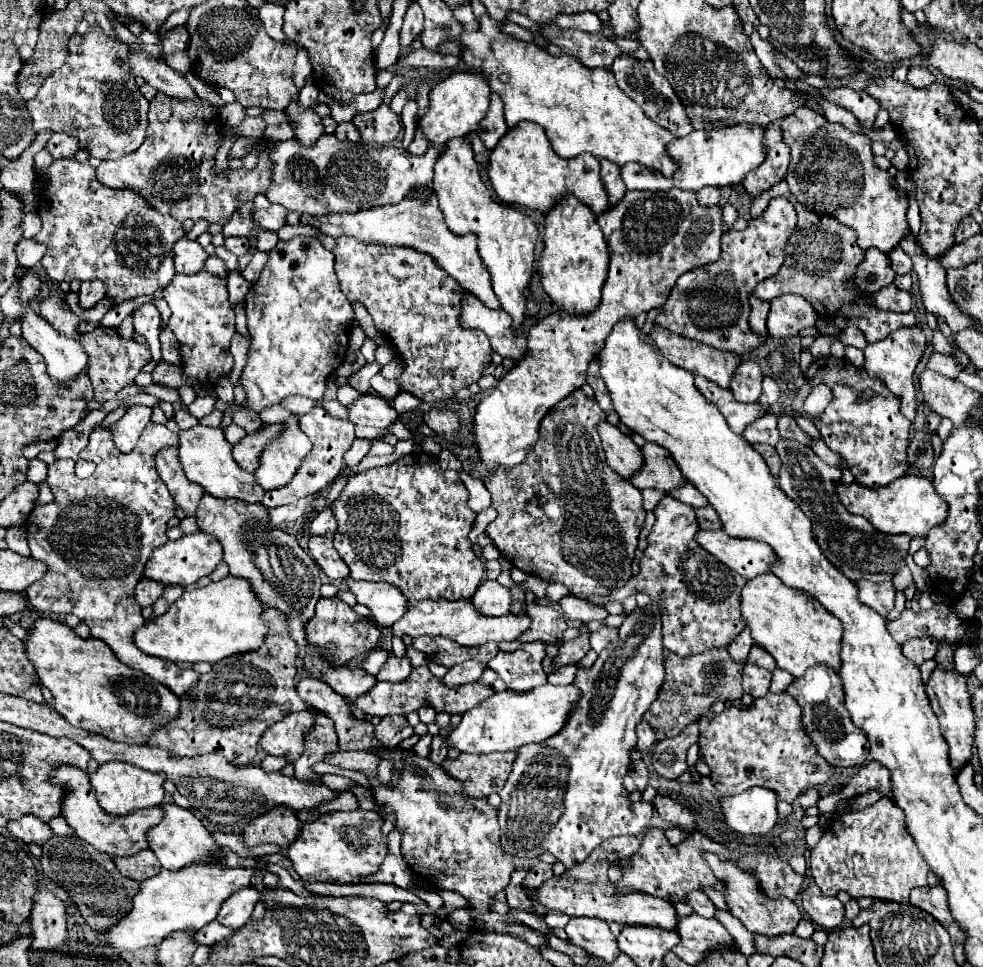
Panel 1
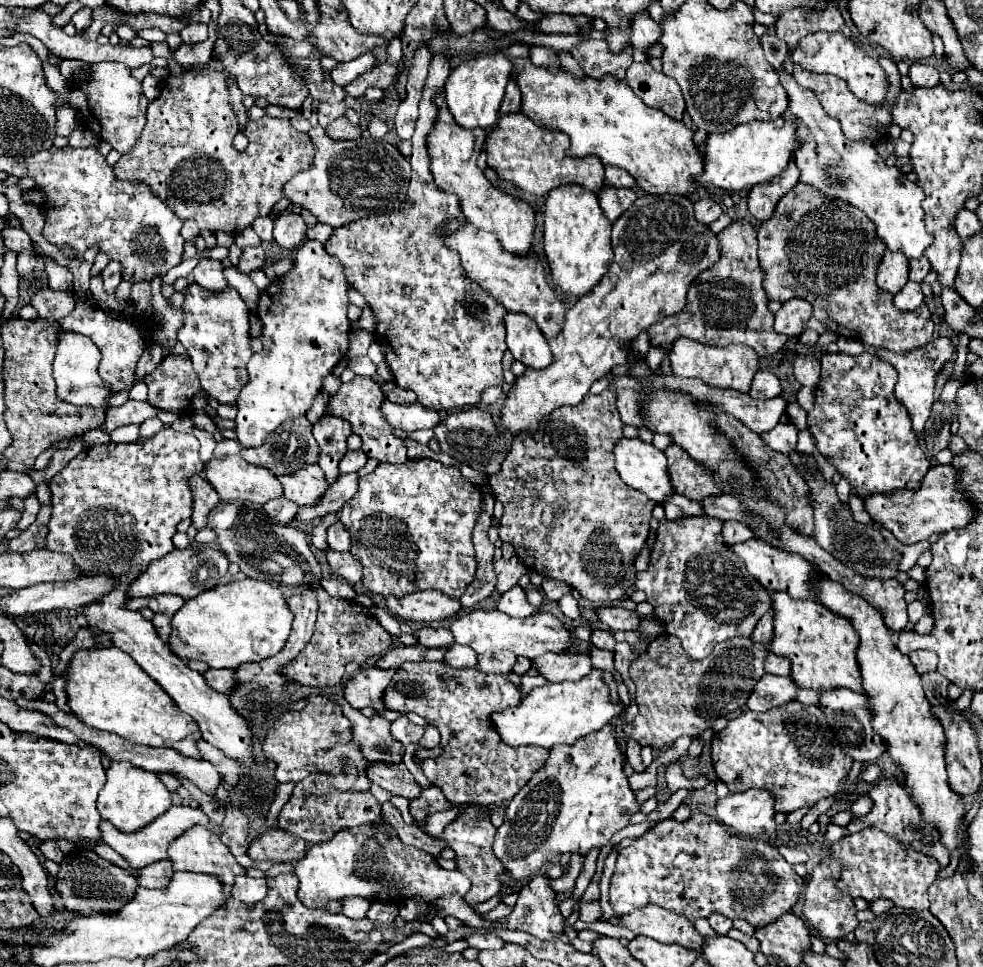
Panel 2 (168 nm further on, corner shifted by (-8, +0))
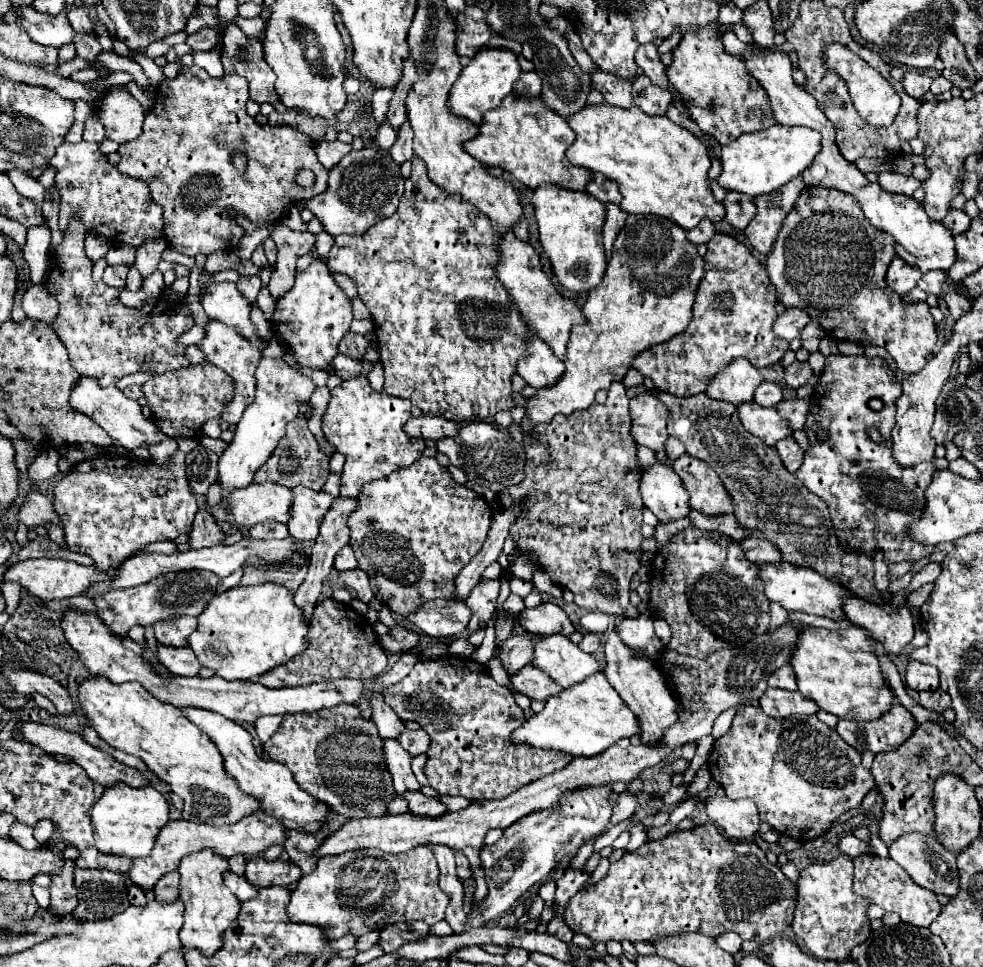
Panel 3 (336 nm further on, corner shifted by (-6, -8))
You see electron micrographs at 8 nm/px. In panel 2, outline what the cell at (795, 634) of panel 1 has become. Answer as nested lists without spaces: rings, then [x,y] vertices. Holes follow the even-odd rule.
[[[772,592],[774,600],[774,638],[770,650],[776,656],[784,656],[792,664],[792,680],[798,688],[808,690],[834,690],[850,688],[864,692],[862,674],[856,660],[858,632],[848,618],[830,612],[826,606],[814,600],[794,600],[784,592]]]

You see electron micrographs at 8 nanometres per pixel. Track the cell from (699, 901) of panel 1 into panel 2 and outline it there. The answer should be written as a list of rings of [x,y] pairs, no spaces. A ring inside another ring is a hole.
[[[712,914],[710,918],[708,918],[708,922],[710,922],[710,926],[718,932],[718,934],[728,934],[730,932],[730,928],[732,928],[732,920],[730,918],[726,918],[726,916],[722,916],[722,914]]]

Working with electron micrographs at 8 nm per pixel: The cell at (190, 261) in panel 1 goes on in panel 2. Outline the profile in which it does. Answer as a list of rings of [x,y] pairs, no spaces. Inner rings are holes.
[[[202,258],[192,272],[194,272],[194,282],[202,288],[208,288],[208,292],[222,292],[224,288],[230,286],[228,280],[224,278],[224,266],[218,260]]]

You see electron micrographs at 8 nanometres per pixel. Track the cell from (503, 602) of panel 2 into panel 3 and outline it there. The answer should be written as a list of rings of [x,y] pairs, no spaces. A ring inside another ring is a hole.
[[[544,602],[536,608],[526,608],[518,614],[518,624],[524,632],[548,636],[548,634],[566,634],[570,636],[576,628],[572,626],[566,612],[554,602]]]

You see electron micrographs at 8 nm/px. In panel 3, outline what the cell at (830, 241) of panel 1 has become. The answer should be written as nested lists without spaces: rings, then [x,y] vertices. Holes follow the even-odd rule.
[[[812,186],[804,188],[792,212],[788,212],[784,218],[772,252],[766,256],[766,270],[772,286],[776,288],[778,302],[782,302],[786,308],[796,306],[806,310],[810,318],[816,320],[822,330],[838,342],[848,340],[860,346],[886,348],[896,360],[898,370],[904,374],[916,374],[926,364],[926,356],[936,348],[936,324],[926,302],[904,308],[900,304],[900,296],[896,296],[896,292],[884,284],[884,272],[888,270],[892,258],[892,236],[872,228],[850,194],[844,194],[836,188]],[[846,288],[856,290],[856,298],[852,292],[846,302],[830,308],[818,302],[824,298],[824,294],[830,296],[830,290],[844,294]]]

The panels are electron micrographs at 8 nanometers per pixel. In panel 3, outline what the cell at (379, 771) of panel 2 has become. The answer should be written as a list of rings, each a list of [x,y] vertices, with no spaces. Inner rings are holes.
[[[420,790],[412,792],[404,792],[402,798],[408,802],[408,808],[412,814],[420,814],[420,816],[442,816],[446,812],[444,804],[440,804],[436,798],[428,798],[424,796]]]

